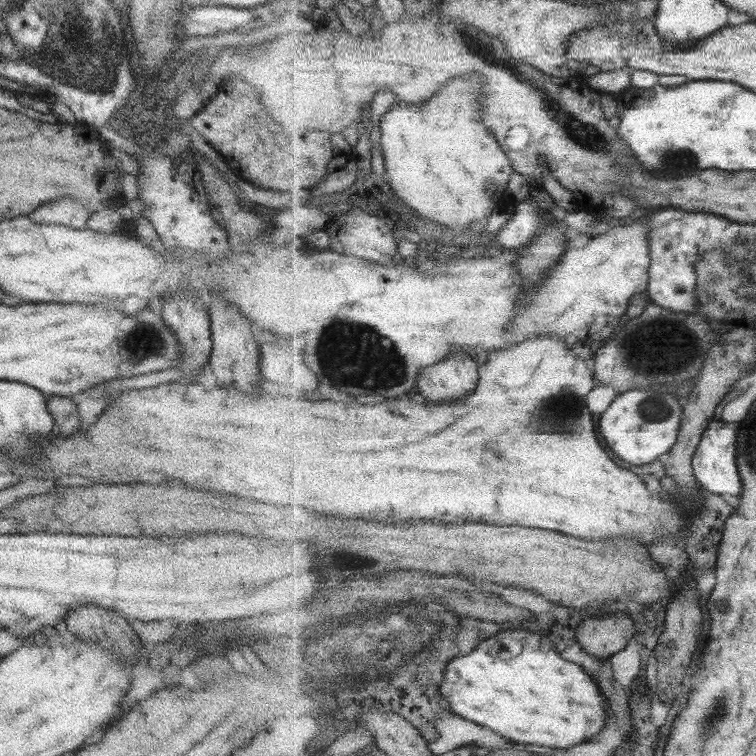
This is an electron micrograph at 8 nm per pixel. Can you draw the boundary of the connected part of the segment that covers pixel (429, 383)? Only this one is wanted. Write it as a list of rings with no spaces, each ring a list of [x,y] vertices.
[[[454,347],[452,356],[446,357],[446,360],[438,361],[436,364],[422,367],[419,376],[420,390],[417,390],[420,398],[428,398],[428,400],[434,400],[434,402],[457,401],[462,397],[471,395],[476,388],[479,387],[481,379],[480,367],[481,365],[476,362],[474,356],[471,356],[471,352],[462,347]]]

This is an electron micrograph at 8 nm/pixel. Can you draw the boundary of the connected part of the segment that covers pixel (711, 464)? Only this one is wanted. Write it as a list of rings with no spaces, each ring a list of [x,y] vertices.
[[[714,419],[706,429],[701,445],[695,454],[695,471],[702,487],[718,494],[742,495],[745,480],[739,465],[739,438],[741,423]]]

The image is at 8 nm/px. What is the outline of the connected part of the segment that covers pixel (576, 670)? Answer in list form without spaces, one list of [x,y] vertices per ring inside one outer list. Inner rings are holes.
[[[505,629],[502,636],[485,639],[476,652],[455,657],[447,666],[445,681],[441,684],[441,694],[454,713],[524,744],[572,748],[600,734],[608,722],[606,702],[600,694],[600,688],[590,678],[590,674],[586,674],[582,665],[564,660],[559,648],[556,648],[554,641],[548,637],[520,629]],[[512,634],[526,644],[523,645],[524,652],[512,660],[498,658],[498,652],[492,650],[496,648],[496,640],[500,644],[502,637],[507,639]]]

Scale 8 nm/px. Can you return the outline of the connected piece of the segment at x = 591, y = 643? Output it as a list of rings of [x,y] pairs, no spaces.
[[[616,612],[586,620],[579,630],[579,643],[598,660],[610,659],[618,651],[624,650],[638,633],[630,614]]]

